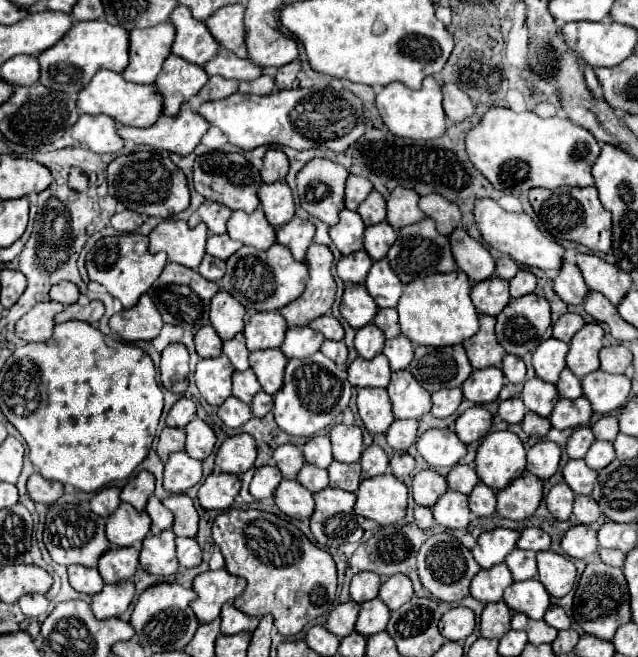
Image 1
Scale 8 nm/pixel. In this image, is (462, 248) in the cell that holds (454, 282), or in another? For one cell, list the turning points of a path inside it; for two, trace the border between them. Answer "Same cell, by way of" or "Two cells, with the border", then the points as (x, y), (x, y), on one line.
Two cells, with the border (459, 269), (462, 272), (464, 272), (464, 274), (466, 274), (466, 276), (468, 276), (468, 278), (471, 280), (471, 283), (473, 283)

